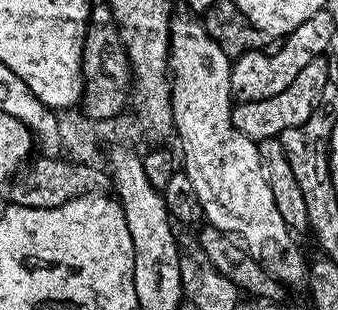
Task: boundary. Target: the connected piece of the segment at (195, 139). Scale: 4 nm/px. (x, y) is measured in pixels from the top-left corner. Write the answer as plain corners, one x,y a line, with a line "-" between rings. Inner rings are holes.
173,16
168,31
168,71
170,74
170,96
172,99
172,119
171,128
176,128
176,137
180,140
180,149
178,148
178,157
182,162
182,171
190,179
190,184
194,186
194,192
198,194
198,199
202,203
202,211
204,212
203,220
209,221
213,225
216,233
224,233
226,236
239,242
241,248
267,271
276,281
280,281
285,287
292,287
305,280
306,277
306,260
304,261
304,253
296,246
293,230
286,227
286,223
282,223
282,214
278,212
278,206
274,204
274,194
270,191
270,183
266,183
266,175
262,171
262,163
260,162
260,146
257,142
252,141
246,135
242,135
242,131
238,131
232,122
232,111
234,108
234,94
232,92
232,63
233,58
226,55
226,51
222,51
222,47
218,47
218,43
214,43
214,39
210,39
210,35
204,29
203,20
197,19
195,16
188,17

